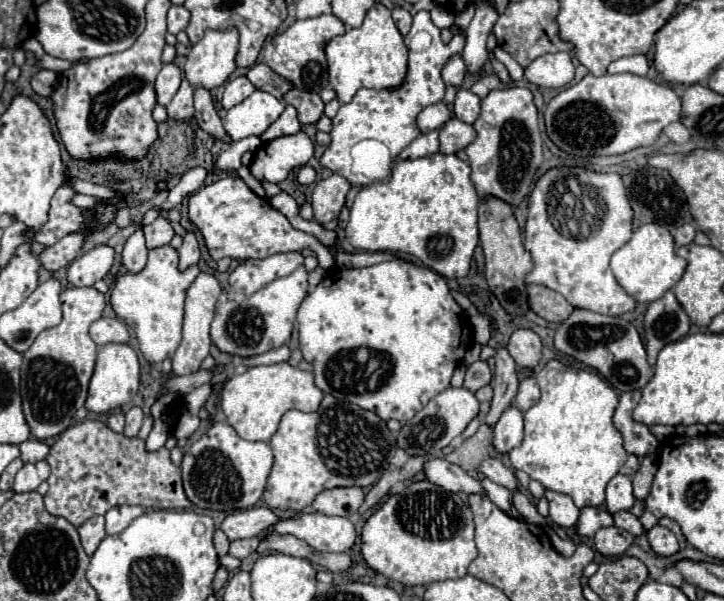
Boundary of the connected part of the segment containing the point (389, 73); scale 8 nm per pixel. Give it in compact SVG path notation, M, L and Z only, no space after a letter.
M375 4L367 12L361 28L347 30L343 36L333 38L325 46L325 54L329 64L329 82L341 104L351 102L359 88L399 88L407 76L407 46L391 18L391 10L381 4Z

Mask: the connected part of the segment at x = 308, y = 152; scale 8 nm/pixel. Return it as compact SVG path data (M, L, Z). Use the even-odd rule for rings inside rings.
M305 132L279 136L261 144L249 166L251 174L263 182L283 182L297 166L305 166L313 158L313 142Z

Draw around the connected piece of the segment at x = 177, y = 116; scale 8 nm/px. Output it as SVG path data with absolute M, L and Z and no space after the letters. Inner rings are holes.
M183 78L179 92L167 104L167 114L171 120L189 120L193 116L193 86Z

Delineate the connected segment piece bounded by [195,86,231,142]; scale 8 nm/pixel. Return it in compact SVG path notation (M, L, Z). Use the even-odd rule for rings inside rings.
M195 88L195 118L197 118L197 124L201 130L209 132L211 136L223 140L223 142L231 142L227 132L223 130L223 124L221 124L221 118L213 106L213 96L209 90L205 88Z

